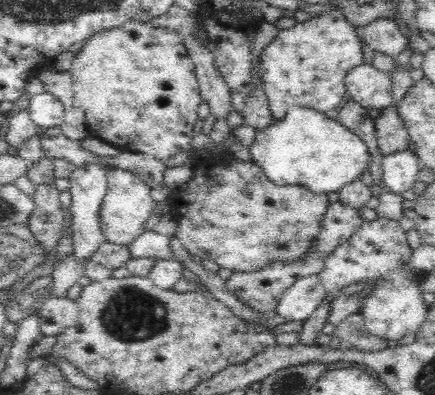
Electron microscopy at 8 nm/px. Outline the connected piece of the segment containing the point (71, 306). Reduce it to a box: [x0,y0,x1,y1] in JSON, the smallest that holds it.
[39,296,80,336]

